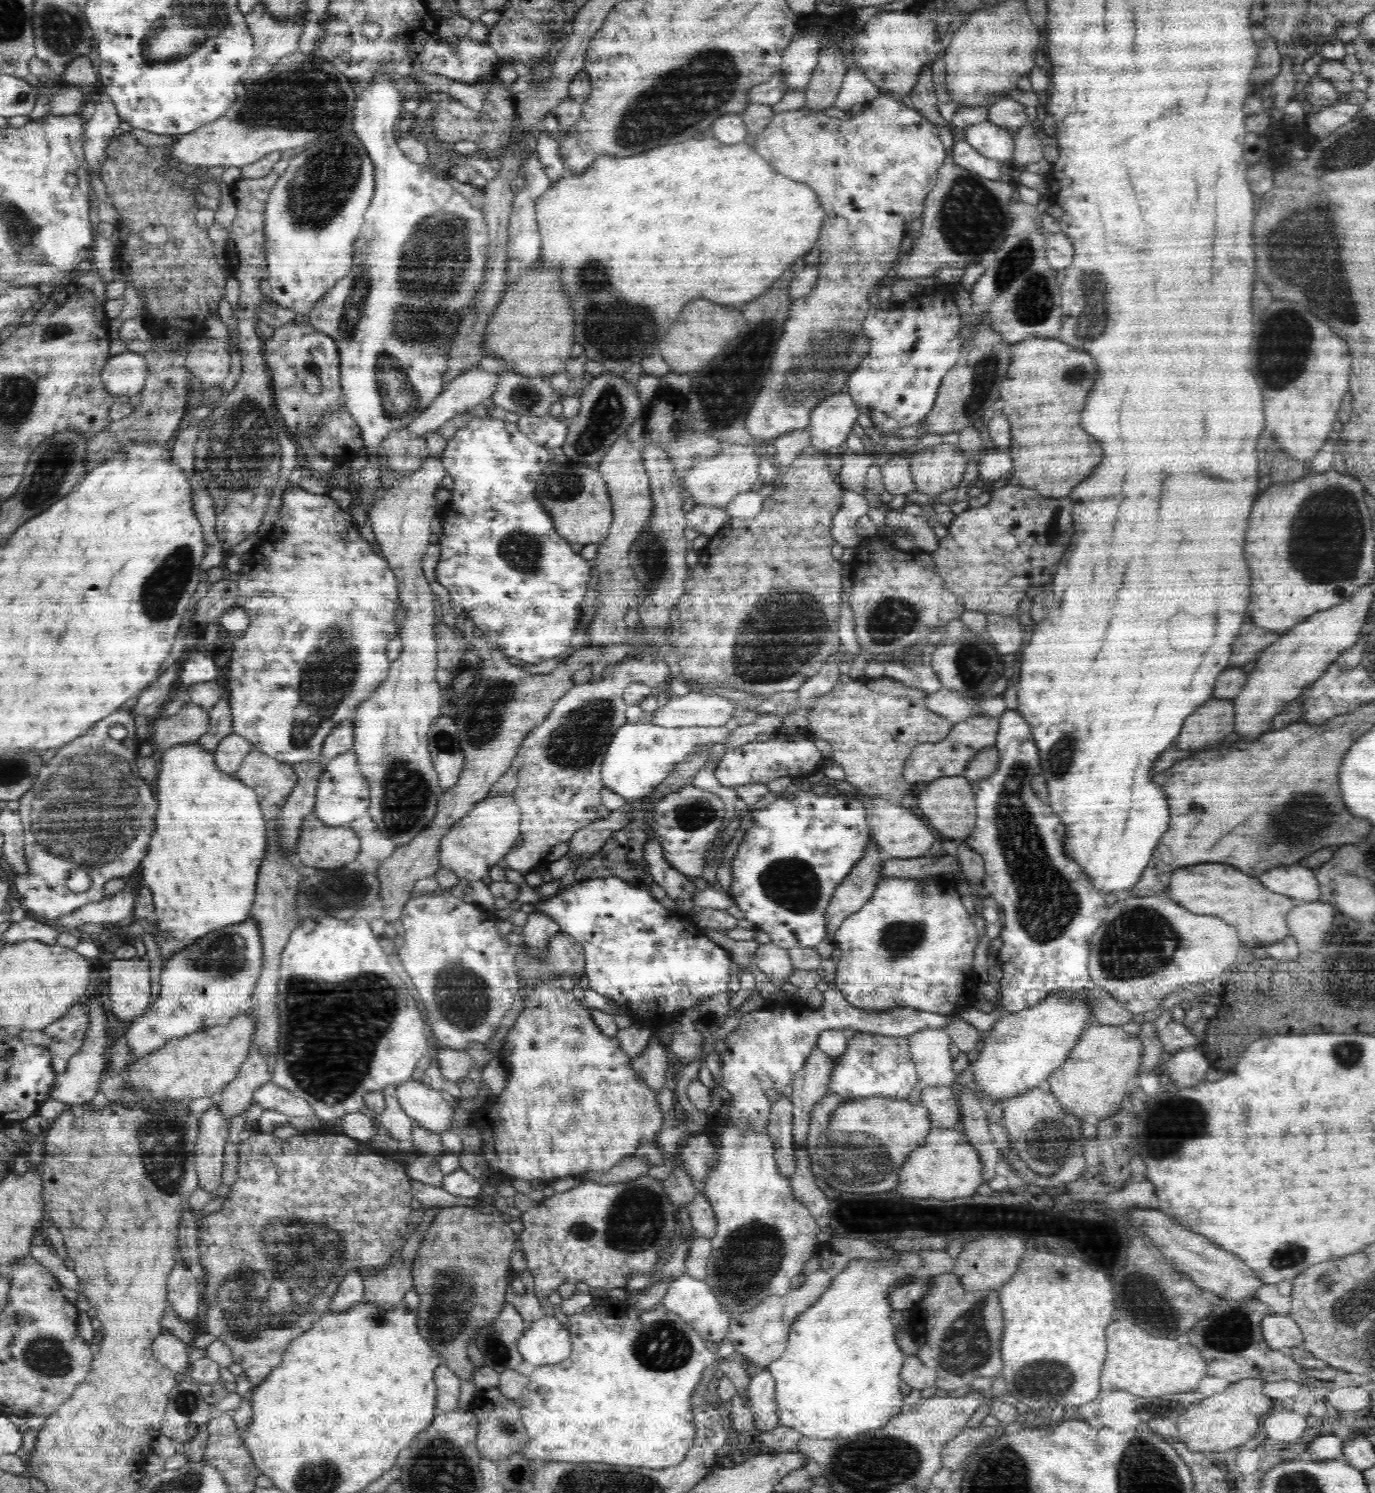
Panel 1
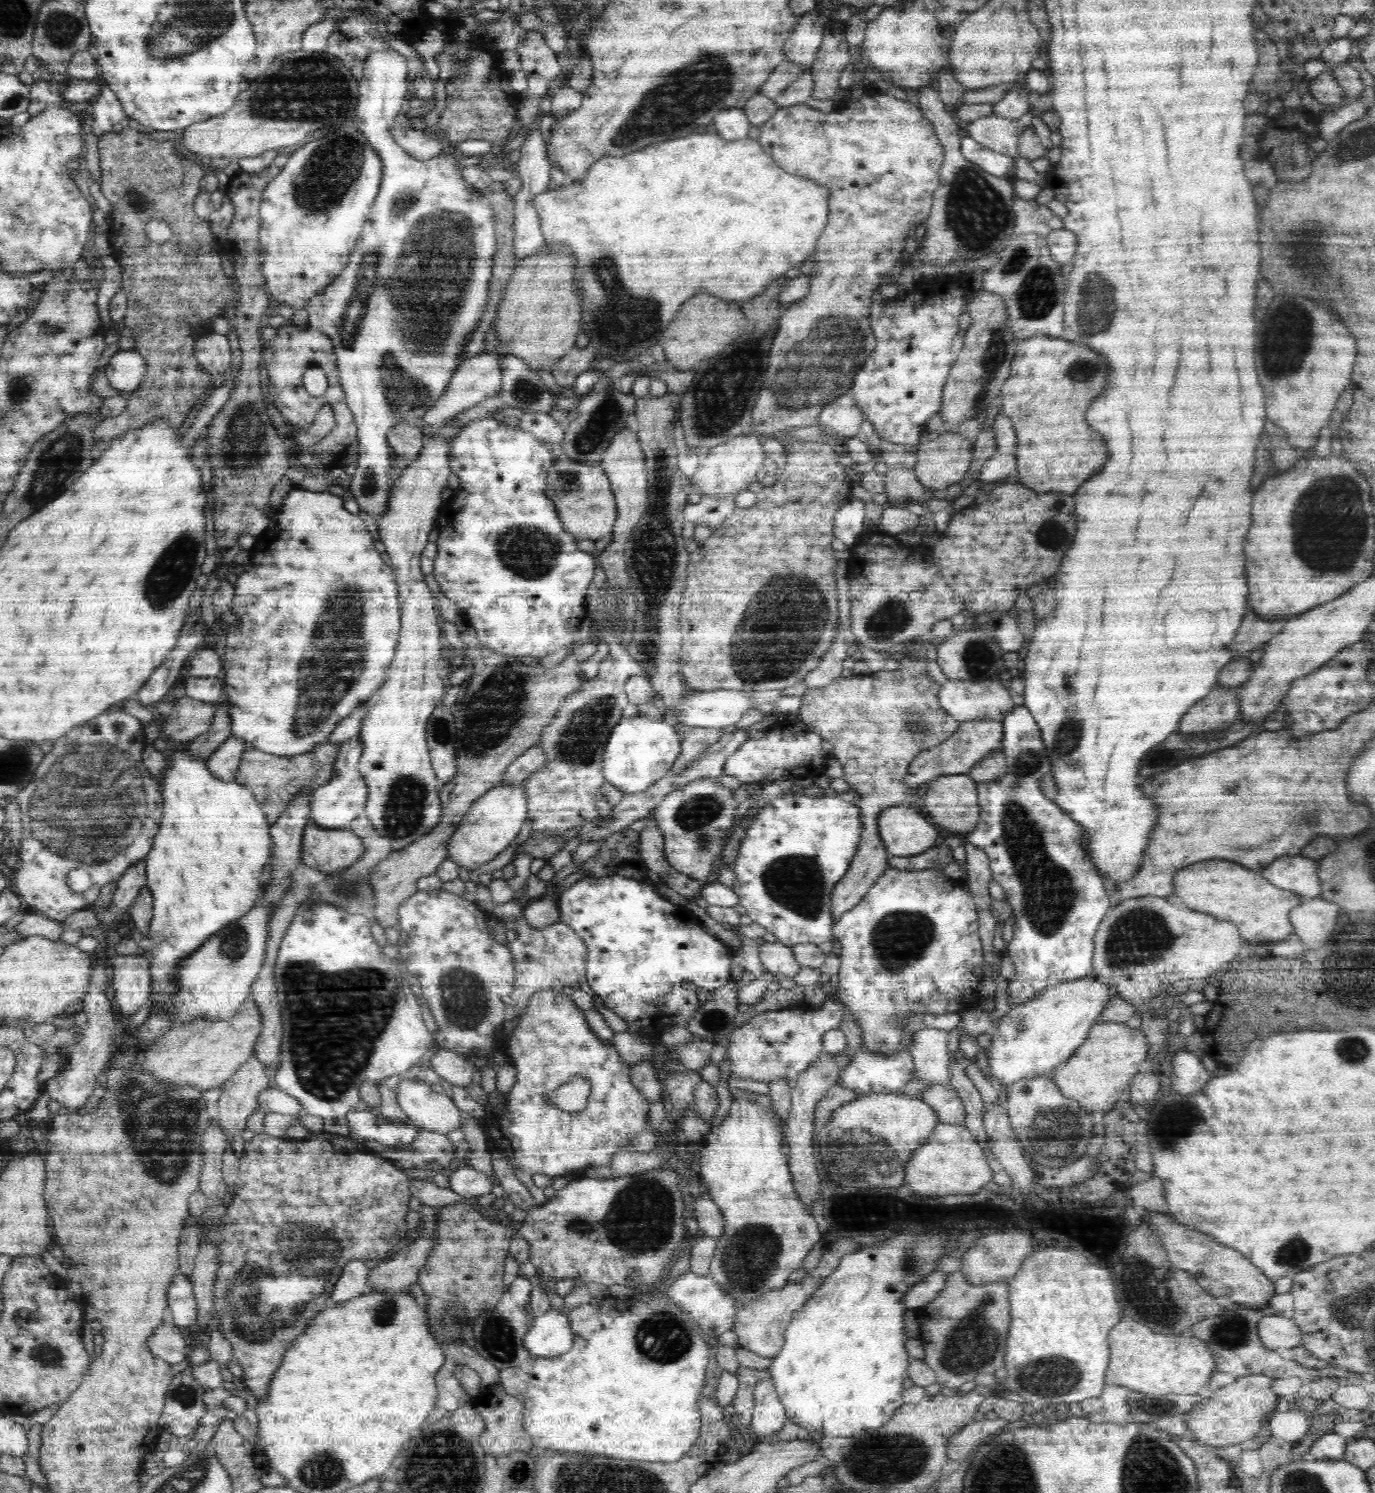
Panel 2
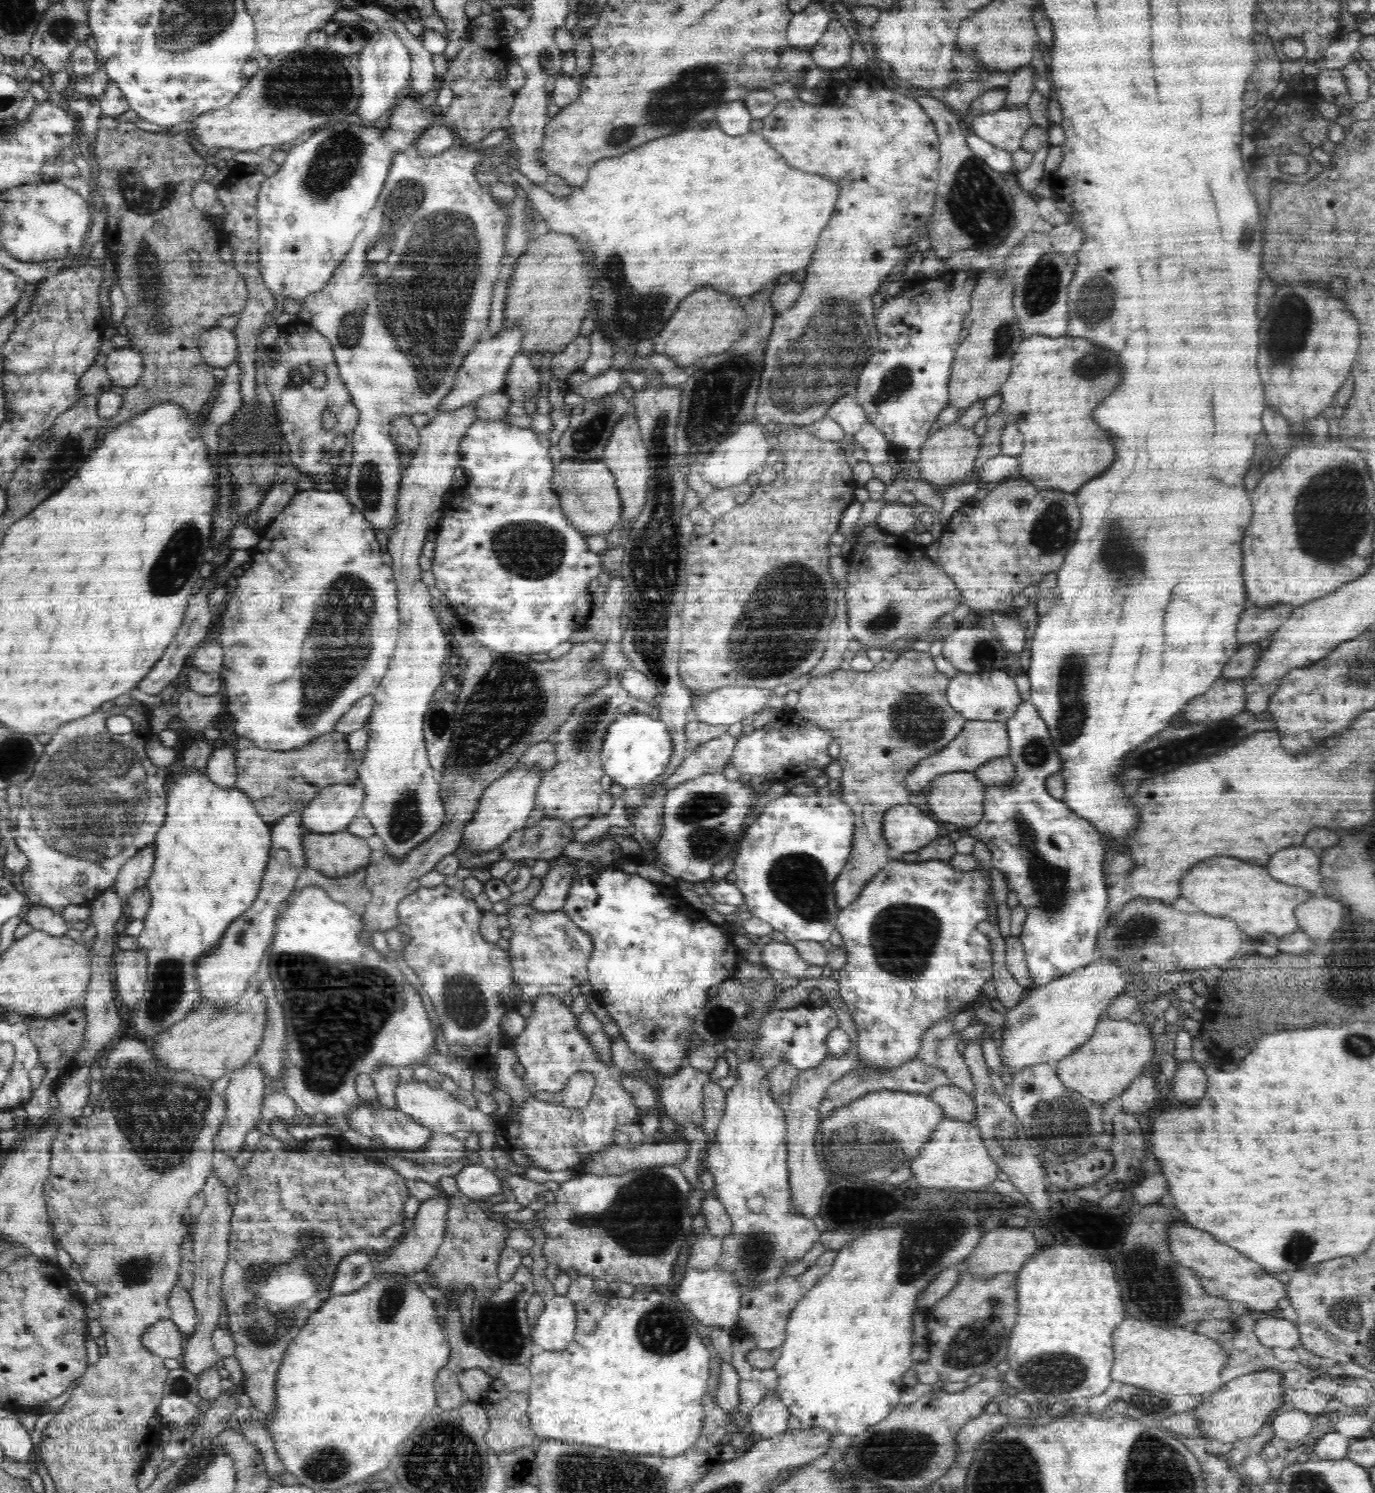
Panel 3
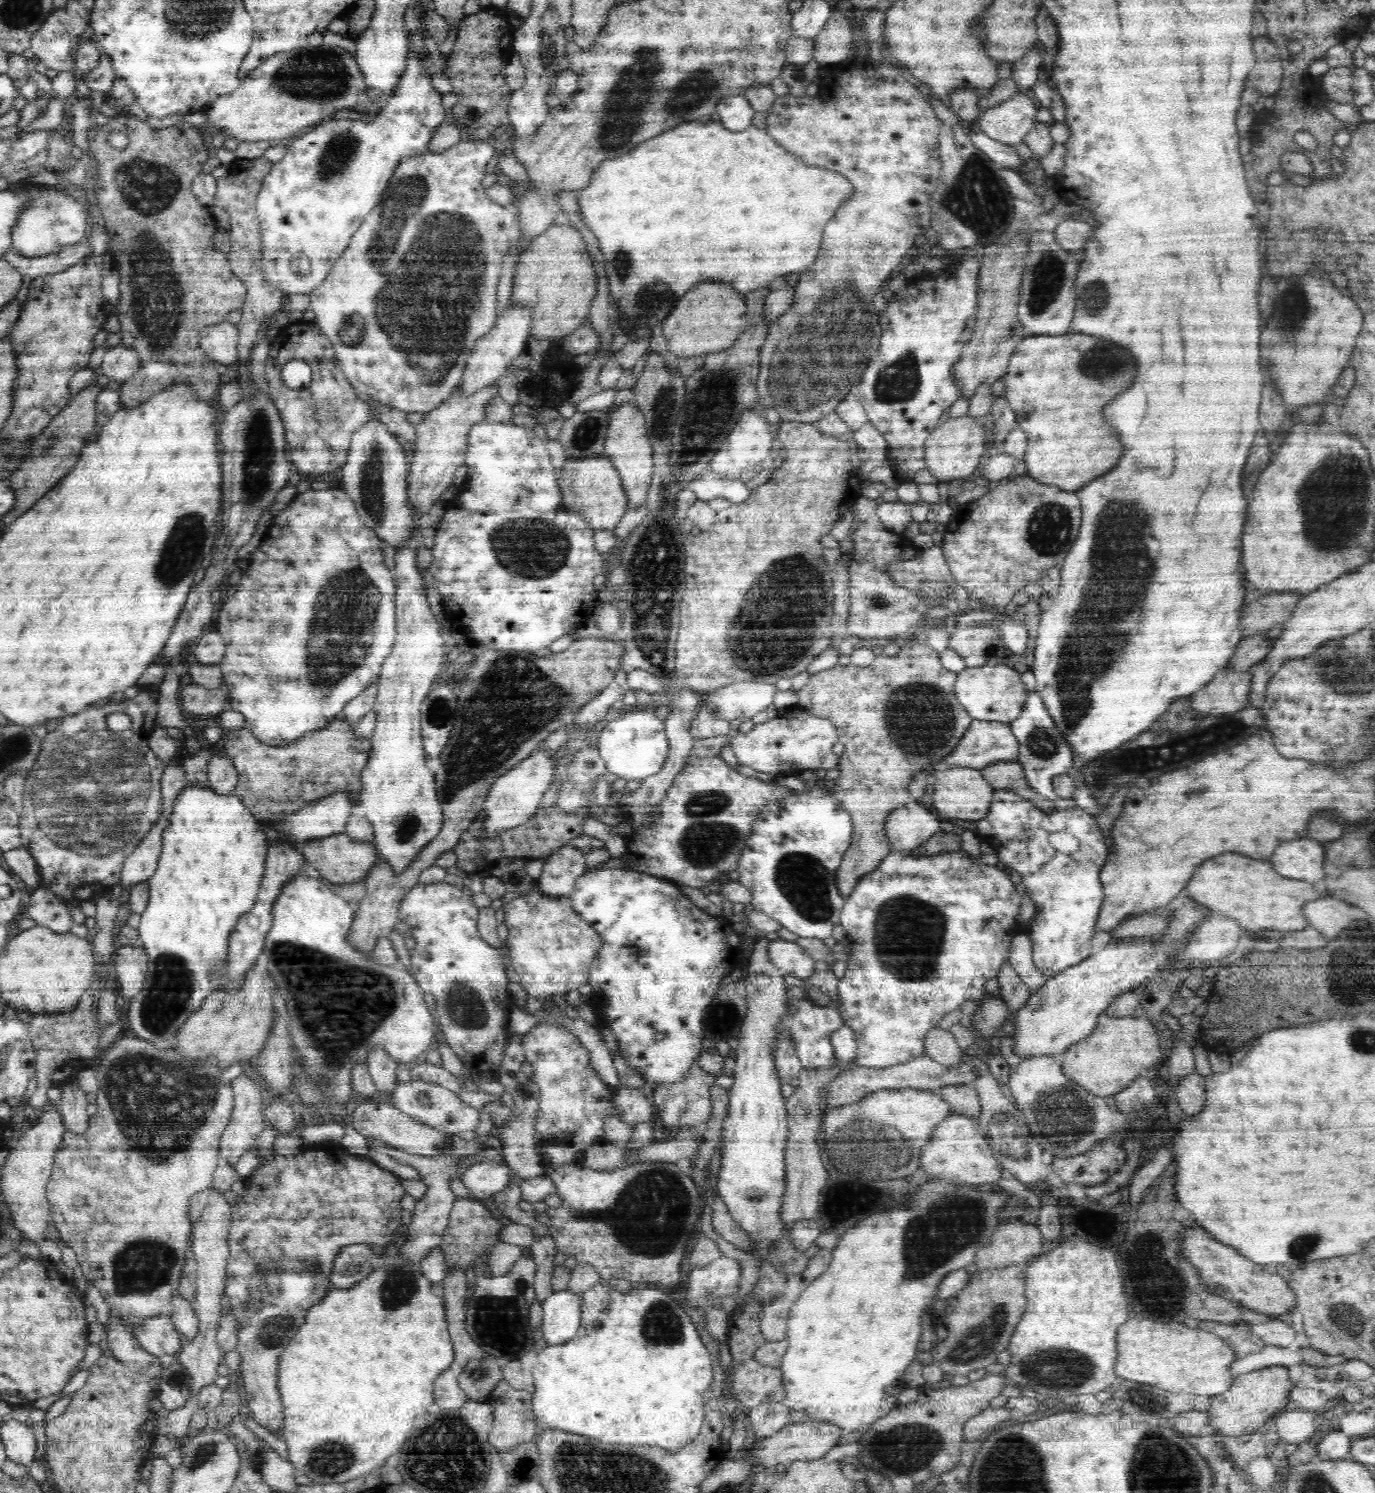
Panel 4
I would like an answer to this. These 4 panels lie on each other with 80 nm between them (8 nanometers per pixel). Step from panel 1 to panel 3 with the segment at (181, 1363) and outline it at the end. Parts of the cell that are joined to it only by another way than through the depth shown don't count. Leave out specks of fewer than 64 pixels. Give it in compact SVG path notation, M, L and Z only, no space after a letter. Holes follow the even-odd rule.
M160 1319L150 1325L150 1328L142 1334L142 1344L155 1355L164 1358L181 1359L184 1352L182 1342L183 1332L174 1324L172 1319Z

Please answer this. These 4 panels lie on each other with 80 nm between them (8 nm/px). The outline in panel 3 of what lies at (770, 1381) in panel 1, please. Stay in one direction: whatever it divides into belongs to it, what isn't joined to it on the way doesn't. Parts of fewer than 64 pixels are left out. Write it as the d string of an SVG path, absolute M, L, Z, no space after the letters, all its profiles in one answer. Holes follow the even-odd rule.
M766 1393L751 1410L748 1420L757 1438L770 1438L786 1432L790 1413L779 1397Z

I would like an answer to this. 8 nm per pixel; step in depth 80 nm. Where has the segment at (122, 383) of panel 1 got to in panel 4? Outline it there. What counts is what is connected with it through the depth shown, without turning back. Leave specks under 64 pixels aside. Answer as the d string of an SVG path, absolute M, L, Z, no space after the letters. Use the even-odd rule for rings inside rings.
M122 344L108 348L100 366L104 379L112 385L126 382L139 368L138 353Z

